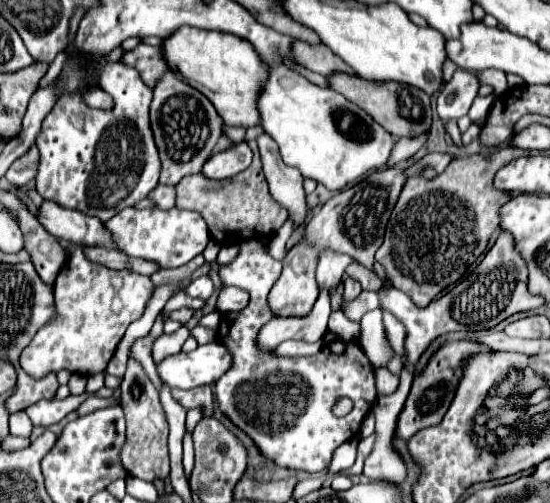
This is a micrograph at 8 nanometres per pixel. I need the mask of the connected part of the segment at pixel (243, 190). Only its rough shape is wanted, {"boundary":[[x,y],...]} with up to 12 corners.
{"boundary":[[184,176],[176,208],[202,214],[212,240],[274,236],[288,210],[236,178]]}

